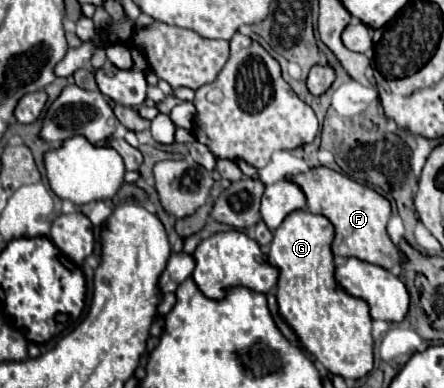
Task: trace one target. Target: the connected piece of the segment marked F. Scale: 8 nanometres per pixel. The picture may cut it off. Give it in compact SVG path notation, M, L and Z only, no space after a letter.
M311 167L307 173L289 175L289 181L301 187L309 201L309 211L315 215L323 215L331 221L335 227L335 237L331 243L333 255L339 257L357 257L361 261L381 265L385 269L391 269L393 265L399 265L399 249L391 243L385 225L391 217L391 207L385 197L375 193L373 189L349 179L343 173L337 173L329 167Z

